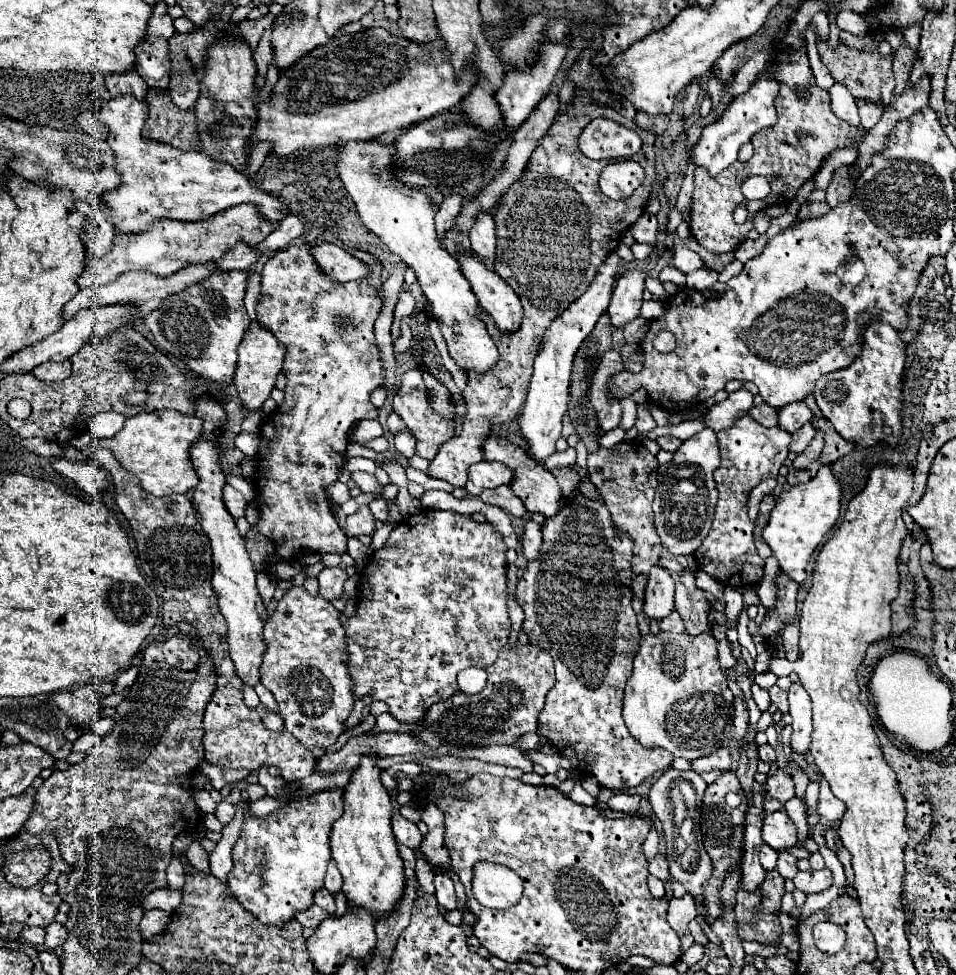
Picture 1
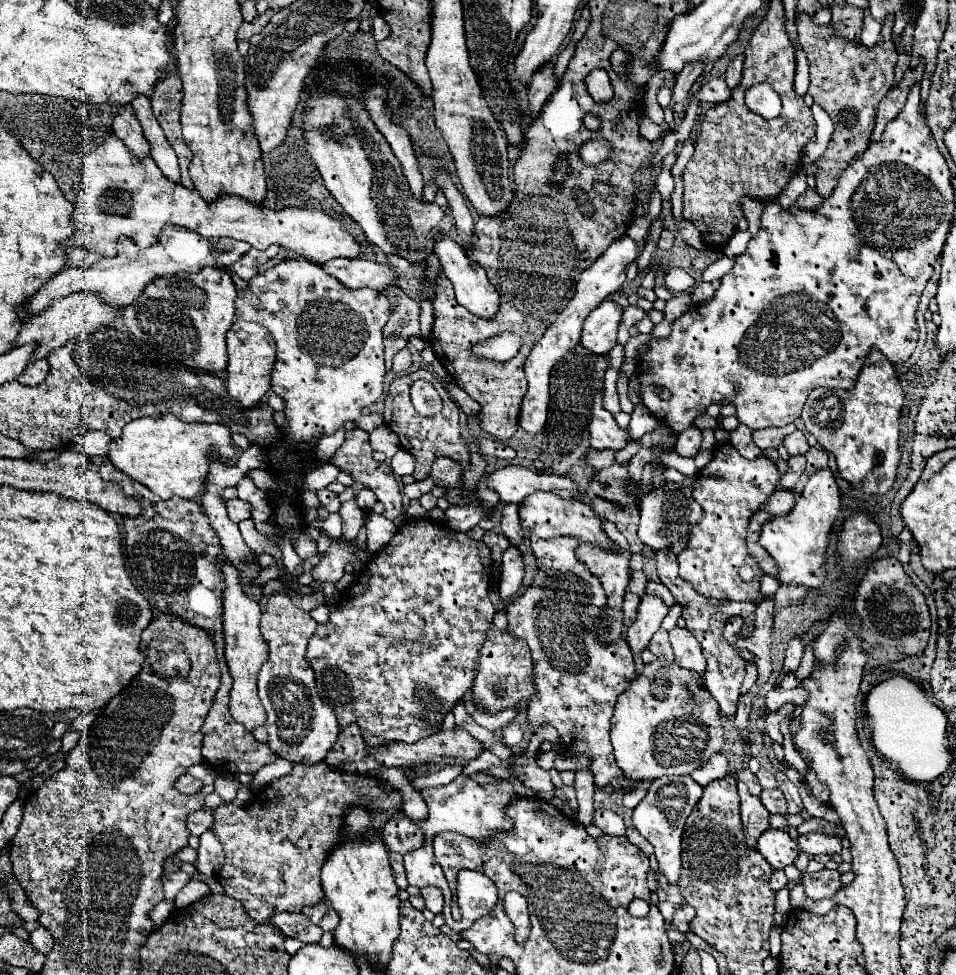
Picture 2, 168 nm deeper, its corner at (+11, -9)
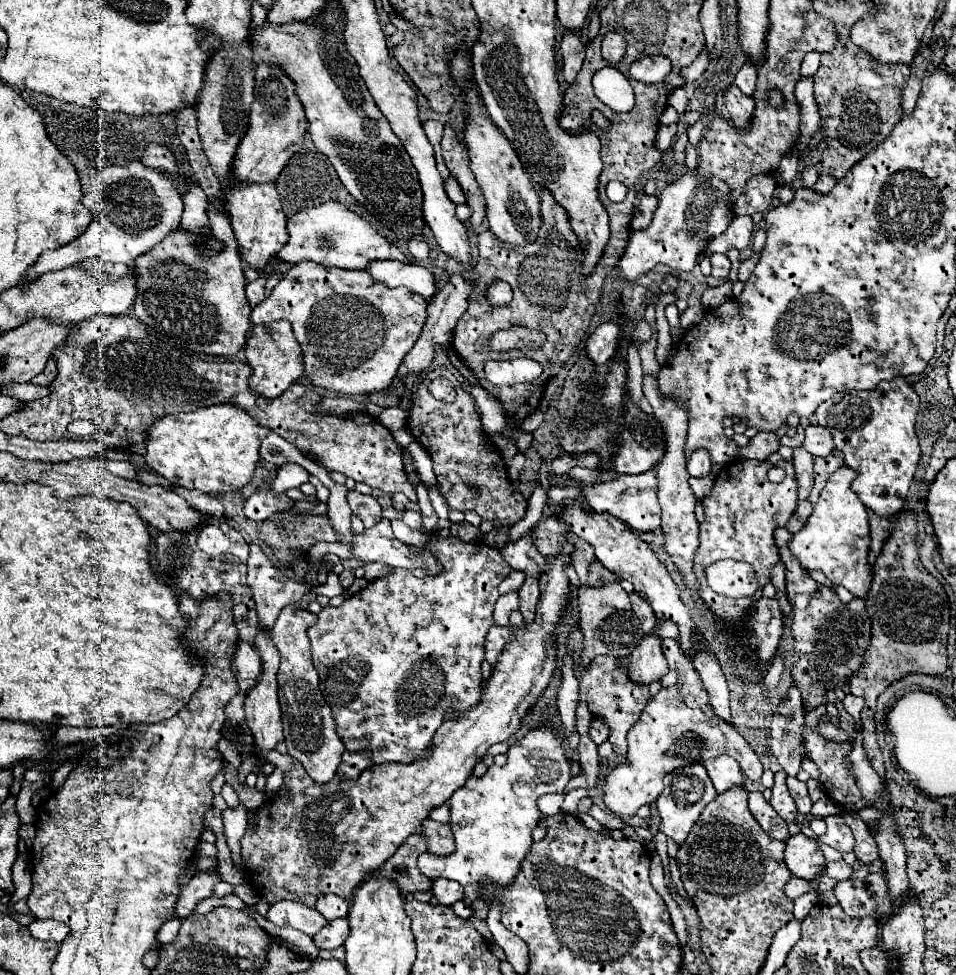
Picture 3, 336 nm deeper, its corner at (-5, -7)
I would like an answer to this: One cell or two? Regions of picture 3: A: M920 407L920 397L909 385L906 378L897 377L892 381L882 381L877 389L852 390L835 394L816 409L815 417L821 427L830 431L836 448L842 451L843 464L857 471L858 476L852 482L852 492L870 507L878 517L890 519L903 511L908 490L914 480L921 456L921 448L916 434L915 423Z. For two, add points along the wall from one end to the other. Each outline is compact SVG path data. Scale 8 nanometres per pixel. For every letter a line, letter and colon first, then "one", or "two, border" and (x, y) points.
A: one

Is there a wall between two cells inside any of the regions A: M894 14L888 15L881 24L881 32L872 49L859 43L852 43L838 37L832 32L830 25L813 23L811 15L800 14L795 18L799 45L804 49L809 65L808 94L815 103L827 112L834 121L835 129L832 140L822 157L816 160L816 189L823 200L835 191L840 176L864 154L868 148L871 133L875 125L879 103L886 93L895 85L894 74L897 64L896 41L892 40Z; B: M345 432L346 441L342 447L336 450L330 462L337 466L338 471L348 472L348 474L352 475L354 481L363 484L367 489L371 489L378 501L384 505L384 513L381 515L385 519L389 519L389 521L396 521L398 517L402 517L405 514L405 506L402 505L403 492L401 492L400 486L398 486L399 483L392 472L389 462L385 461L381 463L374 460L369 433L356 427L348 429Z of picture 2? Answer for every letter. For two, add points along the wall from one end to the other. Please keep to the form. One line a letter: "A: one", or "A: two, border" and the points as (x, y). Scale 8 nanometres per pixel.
A: one
B: one

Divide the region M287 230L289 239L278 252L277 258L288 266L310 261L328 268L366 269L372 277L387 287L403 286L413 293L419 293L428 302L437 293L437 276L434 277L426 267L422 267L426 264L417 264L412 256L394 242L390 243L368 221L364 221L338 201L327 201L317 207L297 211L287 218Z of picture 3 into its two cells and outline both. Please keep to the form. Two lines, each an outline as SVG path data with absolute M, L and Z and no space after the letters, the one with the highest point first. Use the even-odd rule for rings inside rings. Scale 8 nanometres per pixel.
M327 201L317 207L297 211L295 215L287 218L287 230L289 239L284 248L278 252L277 258L288 266L310 261L328 268L367 270L369 265L380 260L417 264L412 256L401 250L394 242L390 243L368 221L364 221L338 201Z
M380 260L369 265L367 271L387 287L403 286L413 293L419 293L429 302L437 293L437 285L435 285L437 276L434 277L426 267L422 267L425 265L424 263L409 264L396 260Z

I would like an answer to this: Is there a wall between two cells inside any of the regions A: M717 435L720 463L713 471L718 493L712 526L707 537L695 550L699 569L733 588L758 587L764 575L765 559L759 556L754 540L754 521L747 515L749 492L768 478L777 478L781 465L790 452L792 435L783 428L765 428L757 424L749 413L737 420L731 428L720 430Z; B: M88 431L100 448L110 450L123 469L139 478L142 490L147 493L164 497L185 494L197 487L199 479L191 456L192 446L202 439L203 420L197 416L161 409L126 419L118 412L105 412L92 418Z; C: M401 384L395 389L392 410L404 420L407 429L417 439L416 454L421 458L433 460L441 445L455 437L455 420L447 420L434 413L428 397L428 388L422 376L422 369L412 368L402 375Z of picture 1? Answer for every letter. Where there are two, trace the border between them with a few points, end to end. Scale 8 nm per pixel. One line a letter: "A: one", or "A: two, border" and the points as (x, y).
A: one
B: two, border (126, 419), (117, 432), (108, 438), (101, 439), (97, 443)
C: one

